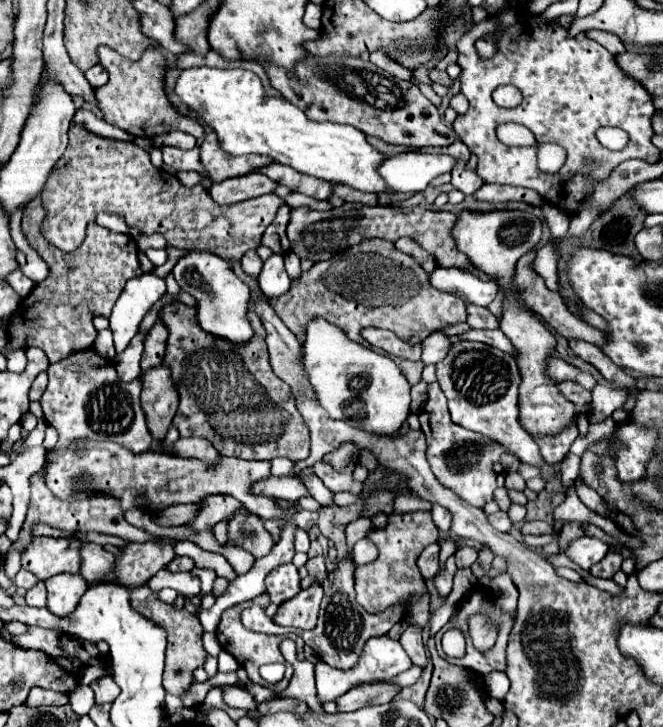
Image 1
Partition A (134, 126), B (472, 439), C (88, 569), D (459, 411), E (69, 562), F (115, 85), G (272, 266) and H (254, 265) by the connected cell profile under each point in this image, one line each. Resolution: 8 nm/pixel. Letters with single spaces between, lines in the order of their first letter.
A F
B
C
D
E
G
H

